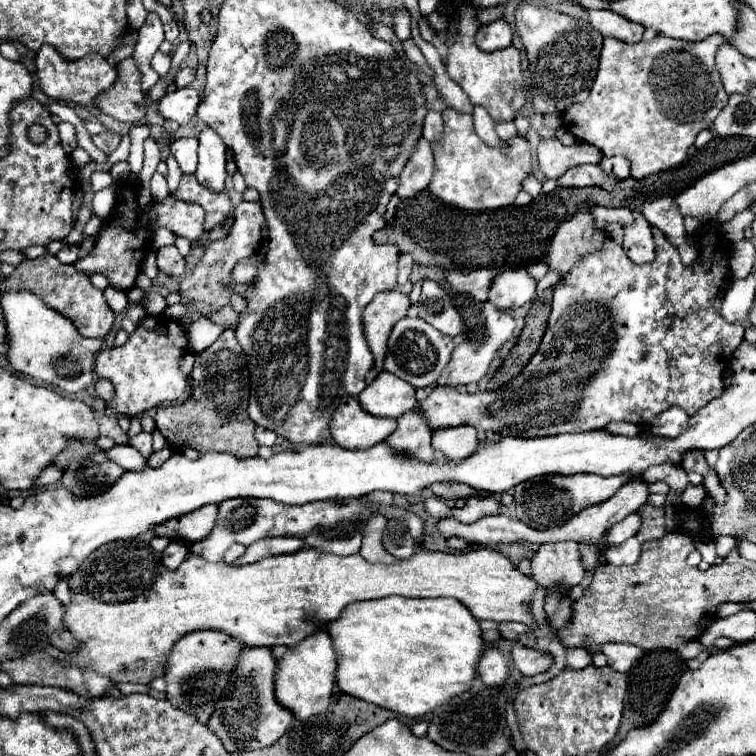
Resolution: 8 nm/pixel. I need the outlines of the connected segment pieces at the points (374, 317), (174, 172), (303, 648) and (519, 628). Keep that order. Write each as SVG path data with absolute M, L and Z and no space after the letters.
M398 290L380 292L378 296L374 296L372 304L368 304L364 320L366 320L366 340L374 356L374 368L366 374L366 384L370 384L382 372L386 342L392 332L392 326L406 316L408 308L410 308L410 298Z
M173 155L167 158L166 164L168 167L168 173L166 175L168 188L170 192L174 192L174 190L178 188L180 178L182 177L182 171Z
M326 630L310 634L306 640L290 646L278 662L276 670L276 698L282 706L294 712L294 716L306 720L324 712L332 698L332 688L336 680L336 656L332 648L332 638Z
M506 622L506 624L500 624L500 632L506 640L516 640L520 634L530 632L530 628L522 622Z

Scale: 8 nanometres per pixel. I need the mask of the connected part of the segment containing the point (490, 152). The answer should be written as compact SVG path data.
M446 108L442 118L444 136L442 142L434 146L436 170L428 191L442 202L462 210L494 210L514 204L520 192L520 182L532 172L530 144L522 136L514 136L514 150L508 156L502 156L478 138L470 114Z

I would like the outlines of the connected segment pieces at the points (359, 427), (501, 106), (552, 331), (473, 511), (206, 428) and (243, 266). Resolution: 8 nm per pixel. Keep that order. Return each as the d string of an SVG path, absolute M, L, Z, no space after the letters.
M346 398L330 420L332 440L348 450L368 450L396 430L396 418L378 418L360 408L358 398Z
M468 2L466 14L459 20L458 34L454 36L454 44L450 46L448 52L446 70L450 78L466 92L470 102L484 106L494 122L510 122L530 102L530 79L528 73L522 71L522 58L518 48L508 46L504 50L496 50L490 54L476 48L474 37L479 27L477 8Z
M710 224L708 228L702 228L700 238L698 238L698 260L692 266L684 266L680 262L680 254L678 248L674 244L670 244L670 240L664 236L664 232L660 232L658 228L652 226L652 236L654 236L654 244L656 244L656 258L648 264L634 264L626 252L622 250L622 246L618 246L612 238L606 238L602 248L592 252L592 254L584 254L566 274L564 282L554 288L554 300L552 300L552 312L550 312L550 320L548 320L548 328L546 334L540 342L538 352L534 354L534 358L524 366L522 374L518 374L512 382L508 382L506 386L492 390L492 392L476 392L476 394L468 394L468 392L458 392L456 388L450 386L436 386L430 396L422 402L418 402L418 406L422 406L422 410L428 414L430 420L430 428L446 428L446 426L474 426L474 428L482 428L482 430L494 430L500 436L520 436L520 438L538 438L538 436L556 436L556 434L568 434L568 432L588 432L588 430L598 430L604 428L608 422L630 422L636 424L640 428L648 428L652 424L652 420L662 414L664 410L668 410L670 406L680 406L684 408L690 416L696 414L700 408L704 408L704 404L708 404L710 400L718 398L724 388L722 388L722 378L724 372L728 370L730 362L732 362L732 354L734 350L742 344L744 340L744 324L732 324L726 322L720 314L720 304L722 304L722 294L726 292L726 288L730 286L730 268L728 268L728 244L726 238L720 238L720 232L714 230Z
M468 498L466 500L466 506L464 508L452 508L452 516L458 520L458 522L476 522L484 516L498 516L502 514L500 502L496 498Z
M226 328L214 344L196 354L192 370L192 394L178 406L160 406L156 410L156 428L164 434L172 452L194 448L200 454L226 452L236 458L258 456L254 440L256 424L248 418L246 406L250 396L250 378L244 364L244 354L234 338L234 328Z
M254 254L250 258L244 258L240 260L234 270L232 270L232 278L238 282L238 284L250 284L252 278L256 276L256 268L262 264L262 256L260 254Z

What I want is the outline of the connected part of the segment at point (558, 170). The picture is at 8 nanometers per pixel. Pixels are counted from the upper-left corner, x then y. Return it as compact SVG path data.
M558 138L542 140L536 150L538 158L538 168L546 178L558 180L568 168L578 166L578 164L598 164L602 160L602 154L586 144L586 142L576 142L572 146L560 144Z

